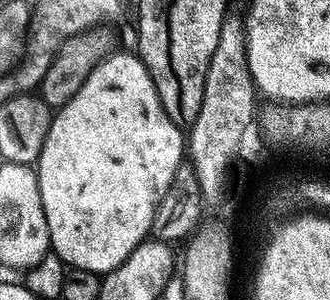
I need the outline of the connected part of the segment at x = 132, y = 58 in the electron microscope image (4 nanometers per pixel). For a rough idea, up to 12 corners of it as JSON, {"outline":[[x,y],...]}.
{"outline":[[103,58],[37,162],[50,248],[112,273],[185,133],[143,58]]}

